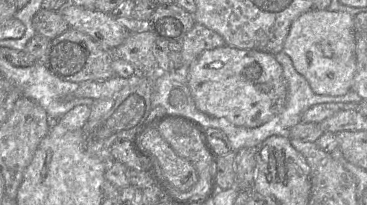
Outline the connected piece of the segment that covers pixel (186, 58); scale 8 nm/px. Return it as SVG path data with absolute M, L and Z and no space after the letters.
M196 22L183 39L183 67L191 66L204 51L225 45L225 40L221 35Z

